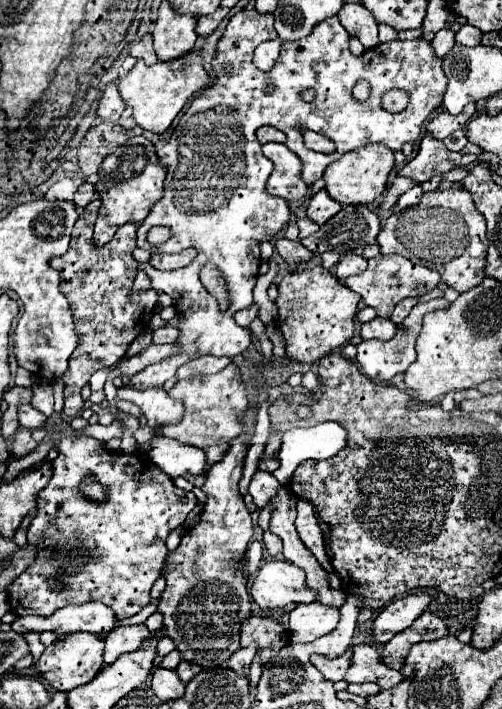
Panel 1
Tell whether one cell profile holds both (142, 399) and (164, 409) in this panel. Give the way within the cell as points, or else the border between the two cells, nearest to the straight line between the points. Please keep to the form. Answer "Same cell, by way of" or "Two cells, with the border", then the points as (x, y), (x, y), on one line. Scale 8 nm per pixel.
Same cell, by way of (154, 404)

